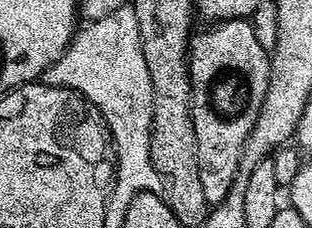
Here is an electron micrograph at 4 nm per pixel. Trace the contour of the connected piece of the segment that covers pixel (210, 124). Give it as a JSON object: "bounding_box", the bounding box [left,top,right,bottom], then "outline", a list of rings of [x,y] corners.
{"bounding_box":[189,18,271,205],"outline":[[[250,18],[224,19],[216,22],[208,31],[192,34],[189,48],[189,73],[193,89],[193,133],[197,133],[197,161],[201,169],[201,186],[208,205],[225,201],[225,193],[233,185],[239,172],[241,149],[257,125],[257,115],[261,105],[265,105],[265,93],[269,89],[271,57],[269,51],[261,47],[253,31]]]}

